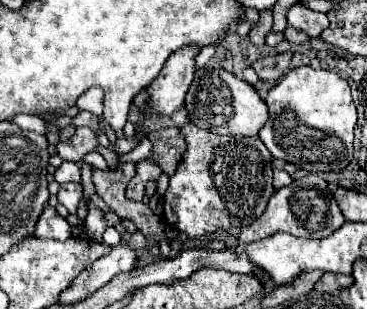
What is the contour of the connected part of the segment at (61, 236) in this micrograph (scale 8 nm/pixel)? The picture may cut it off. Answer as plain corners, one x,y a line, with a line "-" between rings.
47,205
45,211
41,213
39,221
37,221
35,237
39,237
39,239
47,237
47,239
57,239
57,241
67,241
71,237
71,225
53,207

